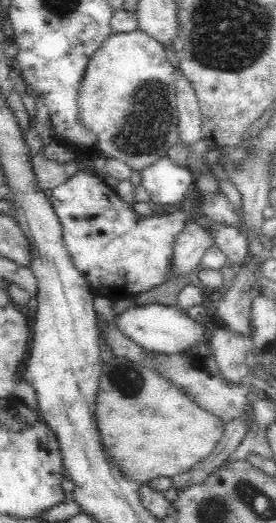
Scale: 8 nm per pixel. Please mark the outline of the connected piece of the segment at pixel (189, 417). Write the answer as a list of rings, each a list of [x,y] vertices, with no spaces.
[[[112,359],[109,363],[102,364],[96,416],[103,448],[115,460],[117,467],[138,484],[146,484],[149,480],[160,477],[175,477],[203,462],[218,446],[225,427],[221,418],[199,407],[152,367],[139,362],[130,363],[127,359]]]

